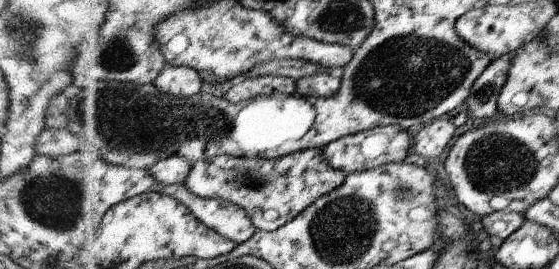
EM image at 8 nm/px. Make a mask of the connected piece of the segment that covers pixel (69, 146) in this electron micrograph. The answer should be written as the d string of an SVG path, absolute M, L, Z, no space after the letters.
M46 128L35 140L36 155L43 154L49 158L74 154L82 150L77 136L73 136L69 130Z

